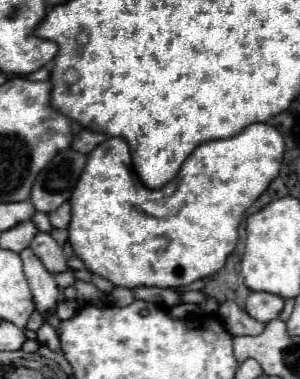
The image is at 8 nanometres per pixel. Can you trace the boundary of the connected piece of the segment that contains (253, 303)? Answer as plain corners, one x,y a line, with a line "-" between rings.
251,291
247,301
245,301
245,311
257,319
257,321
273,321
279,317
279,313
283,311
283,297
279,295
273,295
273,293
257,293
257,291

